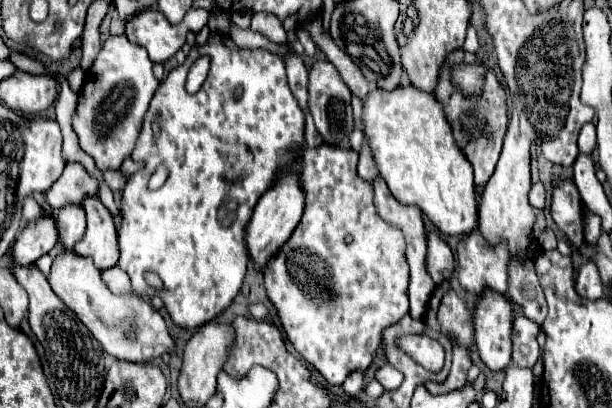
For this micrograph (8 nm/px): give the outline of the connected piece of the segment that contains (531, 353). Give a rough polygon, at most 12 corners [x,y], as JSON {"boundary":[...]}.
{"boundary":[[514,320],[512,364],[534,368],[540,356],[540,326]]}

